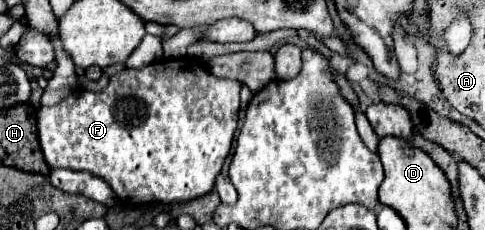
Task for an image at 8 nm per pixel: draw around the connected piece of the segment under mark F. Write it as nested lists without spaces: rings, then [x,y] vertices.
[[[154,62],[150,66],[144,66],[140,70],[122,70],[114,76],[110,76],[110,82],[104,90],[100,92],[90,92],[90,90],[74,90],[70,96],[66,96],[60,104],[56,106],[42,106],[38,110],[38,138],[40,138],[40,146],[44,152],[44,158],[48,162],[48,166],[52,168],[70,168],[70,170],[86,170],[92,172],[100,178],[104,178],[112,190],[116,192],[116,196],[122,202],[128,204],[144,204],[144,202],[152,202],[152,200],[160,200],[160,202],[188,202],[194,198],[200,198],[204,194],[208,194],[214,188],[214,180],[218,176],[218,172],[222,170],[222,164],[232,148],[232,138],[238,126],[238,112],[240,112],[240,82],[236,80],[226,80],[226,78],[216,78],[212,76],[202,64],[196,62]]]

